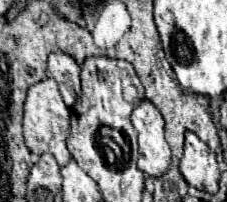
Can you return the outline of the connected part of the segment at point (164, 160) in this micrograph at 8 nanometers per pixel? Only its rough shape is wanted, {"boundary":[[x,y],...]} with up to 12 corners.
{"boundary":[[149,99],[135,107],[137,167],[163,175],[171,161],[165,121]]}

